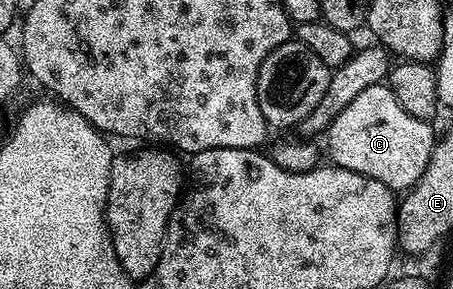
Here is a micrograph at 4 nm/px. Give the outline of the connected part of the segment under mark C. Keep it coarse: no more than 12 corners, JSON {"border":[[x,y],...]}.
{"border":[[378,83],[325,132],[330,162],[406,193],[437,142]]}

